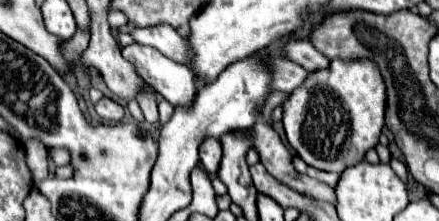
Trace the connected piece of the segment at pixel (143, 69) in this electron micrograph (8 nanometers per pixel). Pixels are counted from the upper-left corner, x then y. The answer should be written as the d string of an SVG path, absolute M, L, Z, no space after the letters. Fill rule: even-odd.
M131 43L121 49L123 57L135 65L135 71L173 107L177 103L189 103L197 87L193 73L187 65L181 65L153 47Z

